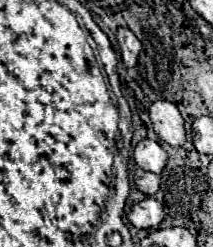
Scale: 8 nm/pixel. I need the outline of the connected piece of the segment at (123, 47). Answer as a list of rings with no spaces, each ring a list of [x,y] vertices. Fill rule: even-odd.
[[[120,27],[118,29],[118,45],[120,45],[120,55],[126,67],[134,67],[138,61],[138,55],[142,51],[142,43],[138,41],[138,37],[128,29],[128,27]]]

